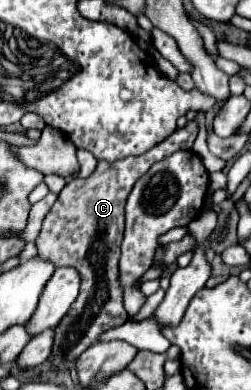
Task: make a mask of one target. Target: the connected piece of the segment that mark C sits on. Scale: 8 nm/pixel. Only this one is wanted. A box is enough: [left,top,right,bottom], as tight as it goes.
[37,119,199,369]

